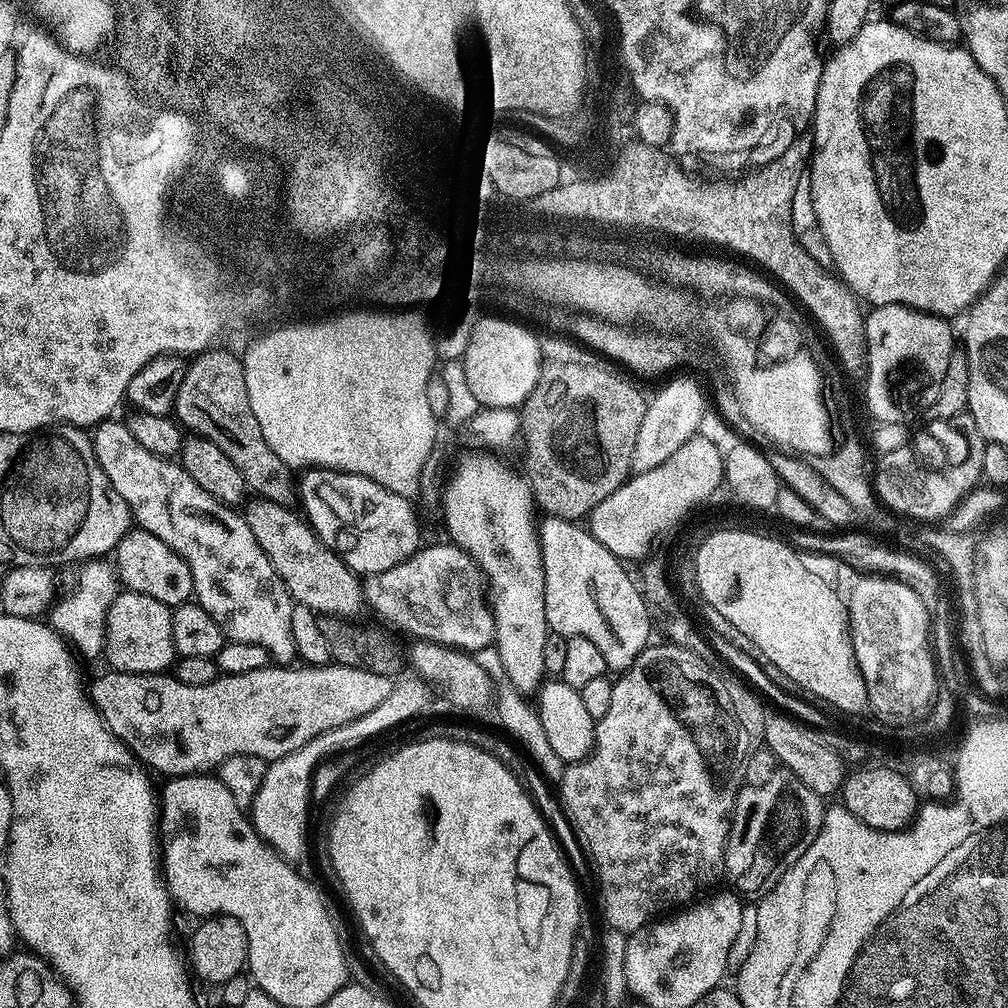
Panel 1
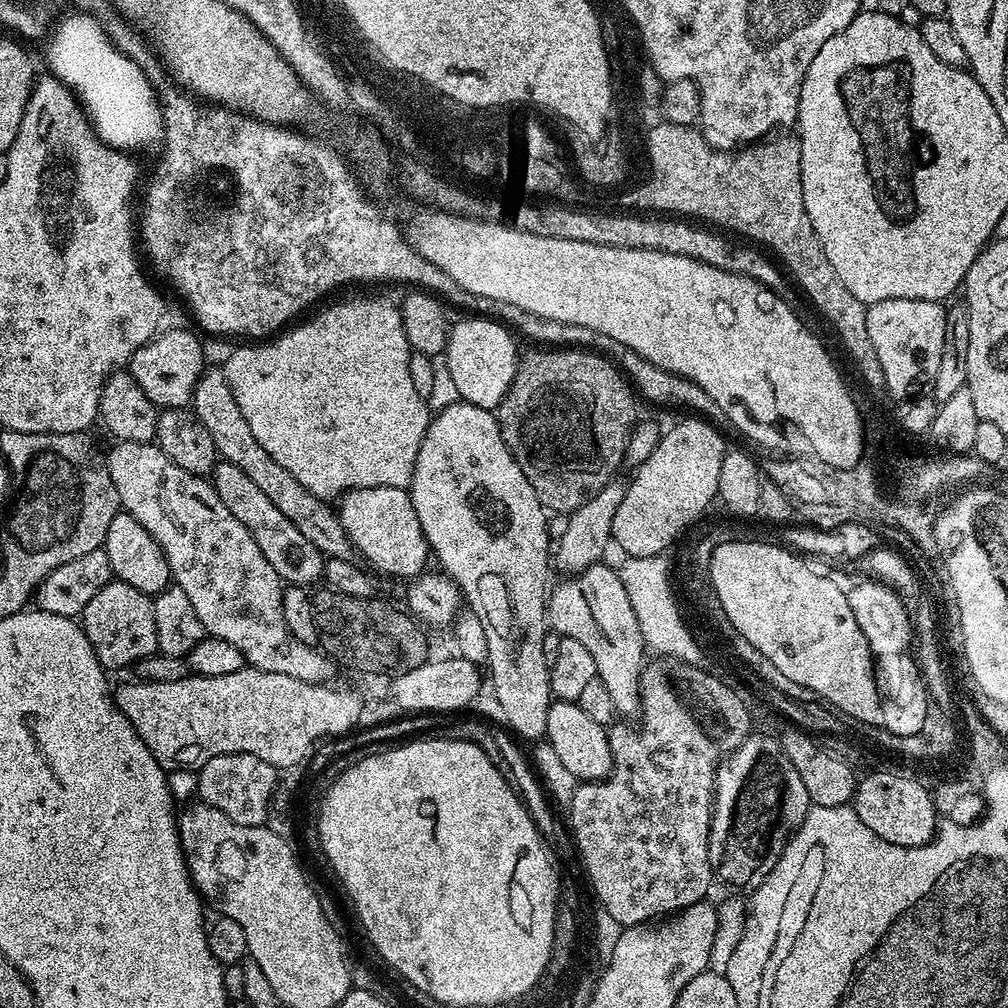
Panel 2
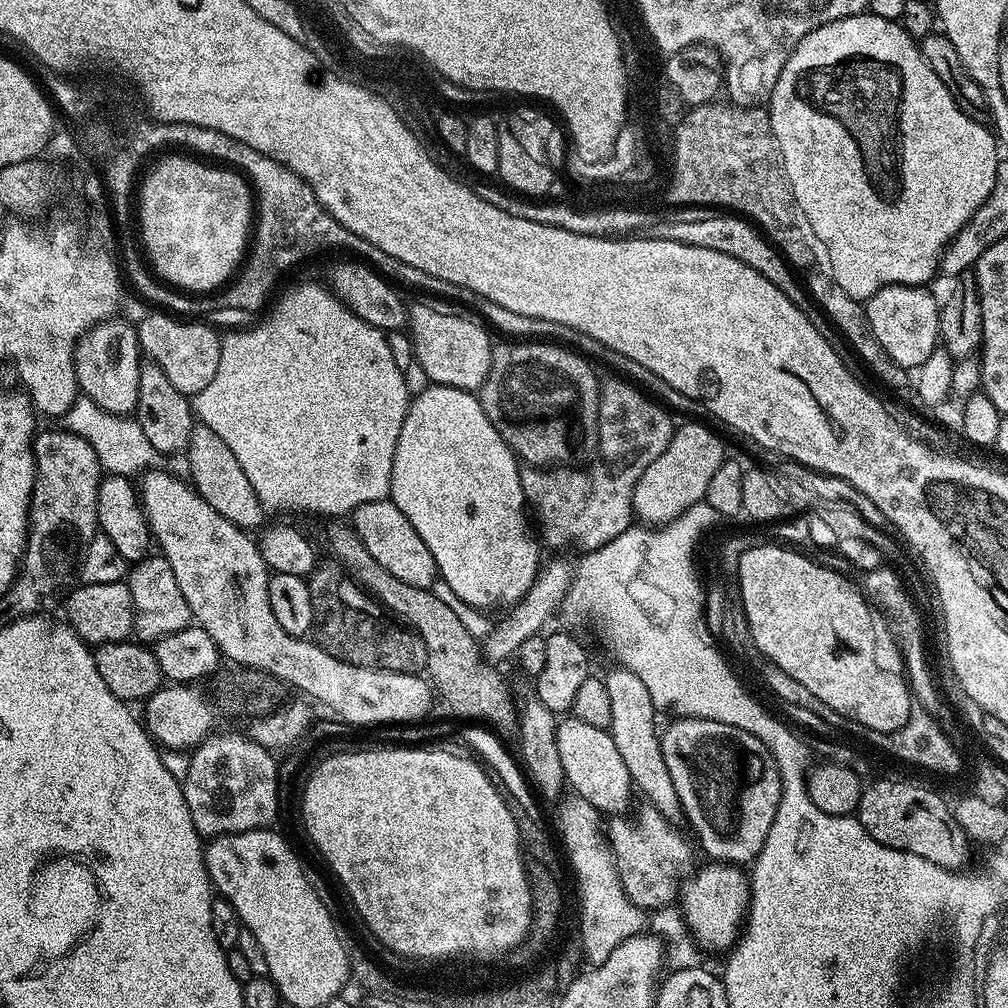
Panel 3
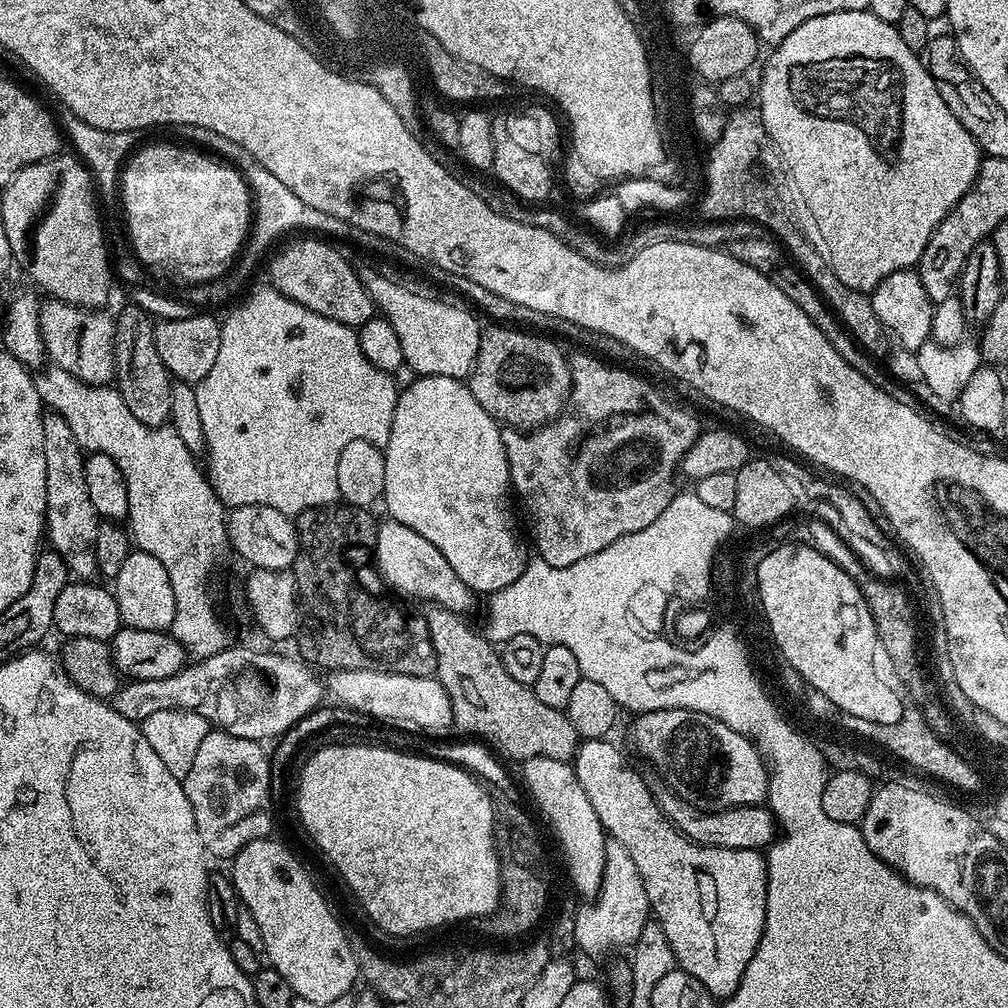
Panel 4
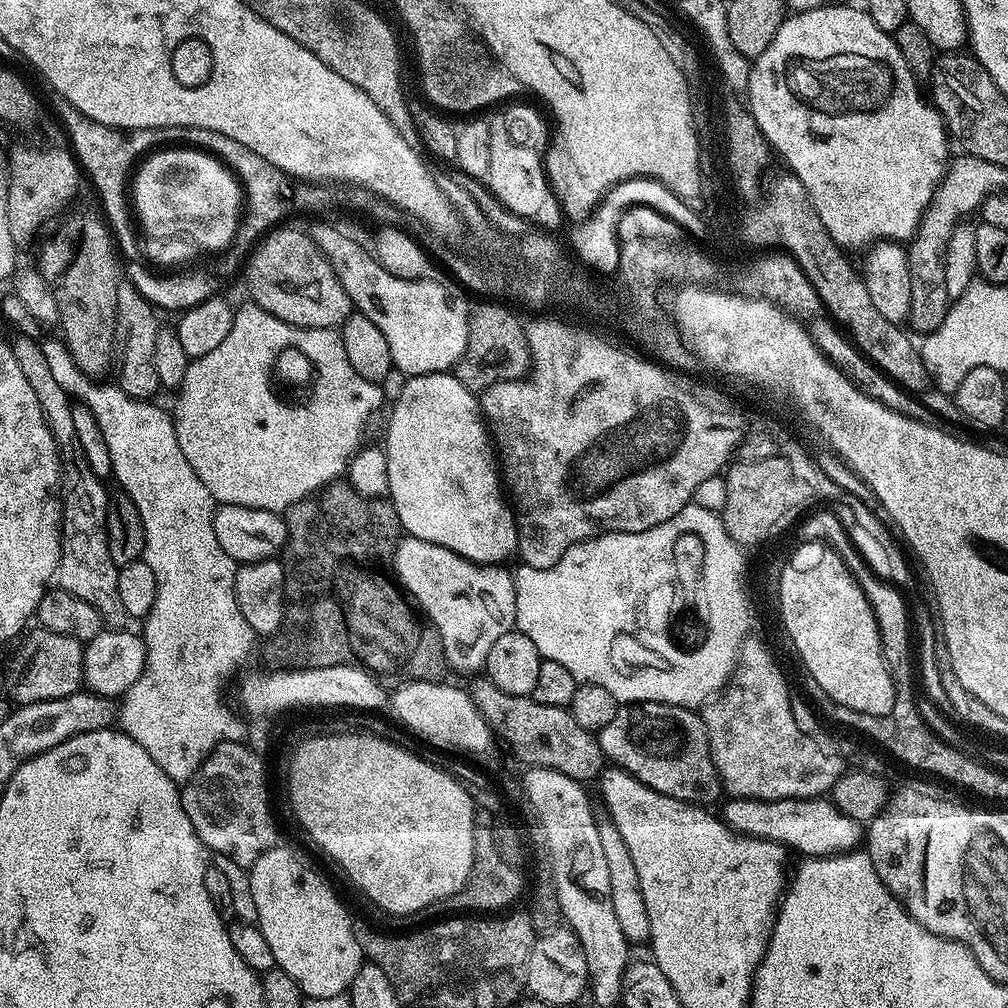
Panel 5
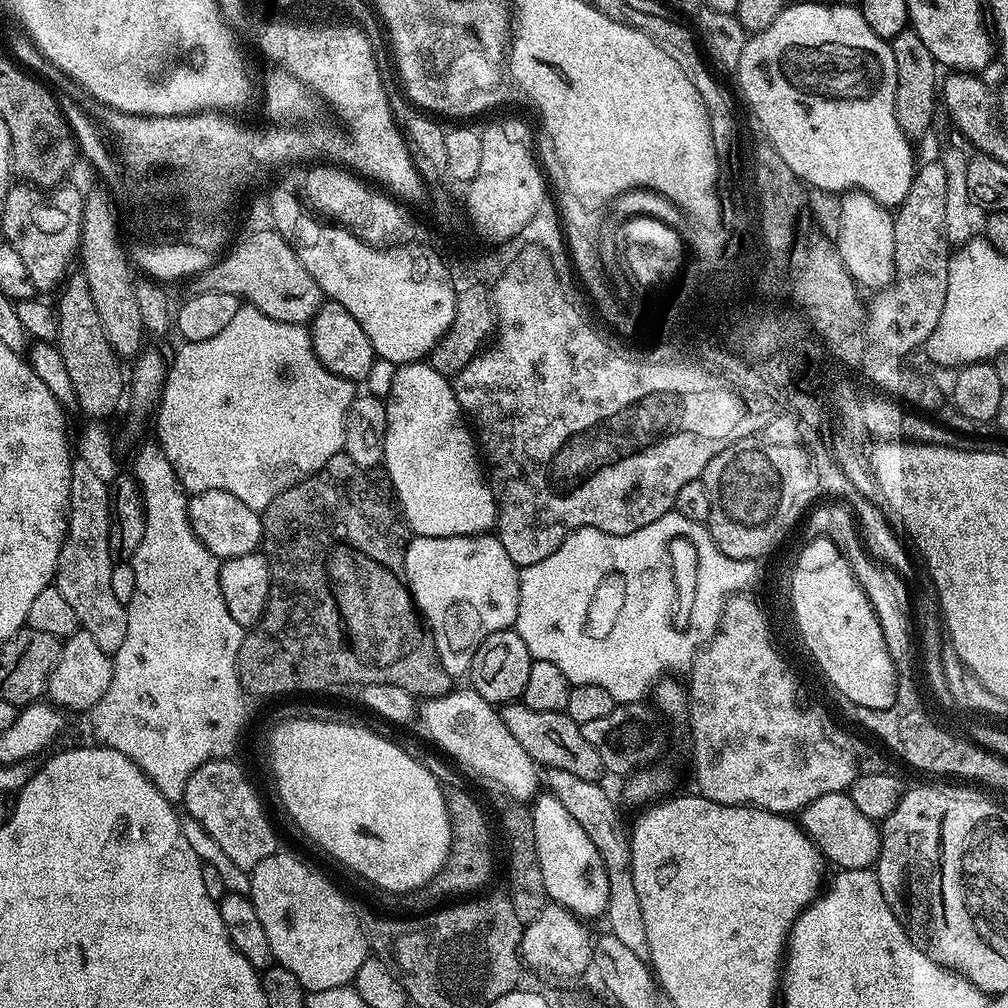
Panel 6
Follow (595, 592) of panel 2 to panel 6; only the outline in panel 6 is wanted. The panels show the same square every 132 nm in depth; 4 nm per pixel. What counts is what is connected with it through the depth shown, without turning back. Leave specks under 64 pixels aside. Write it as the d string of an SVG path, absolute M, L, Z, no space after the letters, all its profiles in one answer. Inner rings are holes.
M835 792L834 794L822 794L822 798L814 798L798 813L798 823L804 829L804 833L816 843L816 849L824 857L829 865L837 864L837 869L858 870L859 868L872 868L880 853L880 828L877 821L866 818L858 806L854 806L851 795L848 792Z

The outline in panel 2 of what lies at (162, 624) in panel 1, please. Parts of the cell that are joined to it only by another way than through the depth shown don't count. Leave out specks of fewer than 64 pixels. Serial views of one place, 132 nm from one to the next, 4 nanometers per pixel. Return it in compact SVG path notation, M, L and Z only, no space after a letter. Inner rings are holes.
M118 579L102 586L82 613L82 627L94 654L105 670L131 669L139 660L155 656L158 652L158 630L154 630L153 597L126 586Z

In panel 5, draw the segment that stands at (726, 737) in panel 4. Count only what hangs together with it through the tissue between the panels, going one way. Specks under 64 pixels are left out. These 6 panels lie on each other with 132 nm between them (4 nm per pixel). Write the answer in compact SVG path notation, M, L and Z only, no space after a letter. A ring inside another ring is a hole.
M658 702L624 704L617 707L612 721L598 733L598 739L600 749L615 767L624 769L655 792L697 806L708 806L711 800L721 799L722 781L699 711Z

